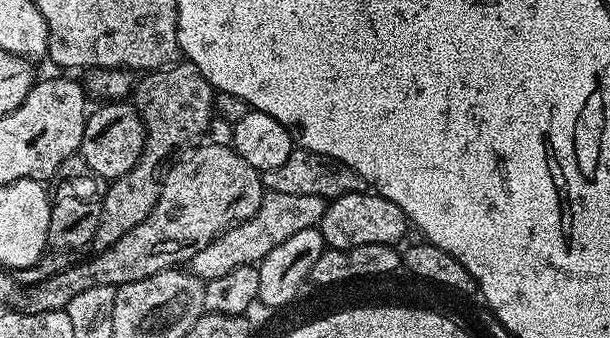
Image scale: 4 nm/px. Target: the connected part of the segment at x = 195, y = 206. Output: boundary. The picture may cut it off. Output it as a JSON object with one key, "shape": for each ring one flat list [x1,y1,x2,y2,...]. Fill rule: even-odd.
{"shape":[[202,143,178,160,165,170,158,202,144,223,136,223,136,227,132,227,128,235,116,239,112,247,95,252,91,261,71,264,29,286,30,298,20,305,21,312,65,310,69,301,86,288,136,283,148,279,148,275,181,266,189,262,196,251,208,247,208,243,216,240,225,229,252,219,256,211,260,211,264,196,262,173,233,147]]}

